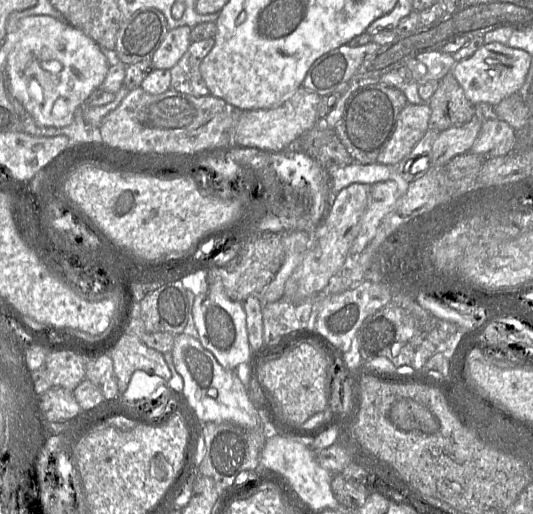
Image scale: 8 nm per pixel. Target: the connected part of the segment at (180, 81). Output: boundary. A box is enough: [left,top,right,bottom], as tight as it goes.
[170,37,214,97]

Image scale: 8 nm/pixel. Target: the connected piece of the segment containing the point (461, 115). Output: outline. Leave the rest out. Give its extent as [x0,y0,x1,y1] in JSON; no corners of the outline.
[427,73,478,132]

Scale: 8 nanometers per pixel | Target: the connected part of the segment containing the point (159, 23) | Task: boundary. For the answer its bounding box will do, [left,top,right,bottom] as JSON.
[115,8,168,66]

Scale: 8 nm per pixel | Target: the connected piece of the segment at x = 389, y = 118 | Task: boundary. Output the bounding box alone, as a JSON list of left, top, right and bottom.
[334,83,408,164]

